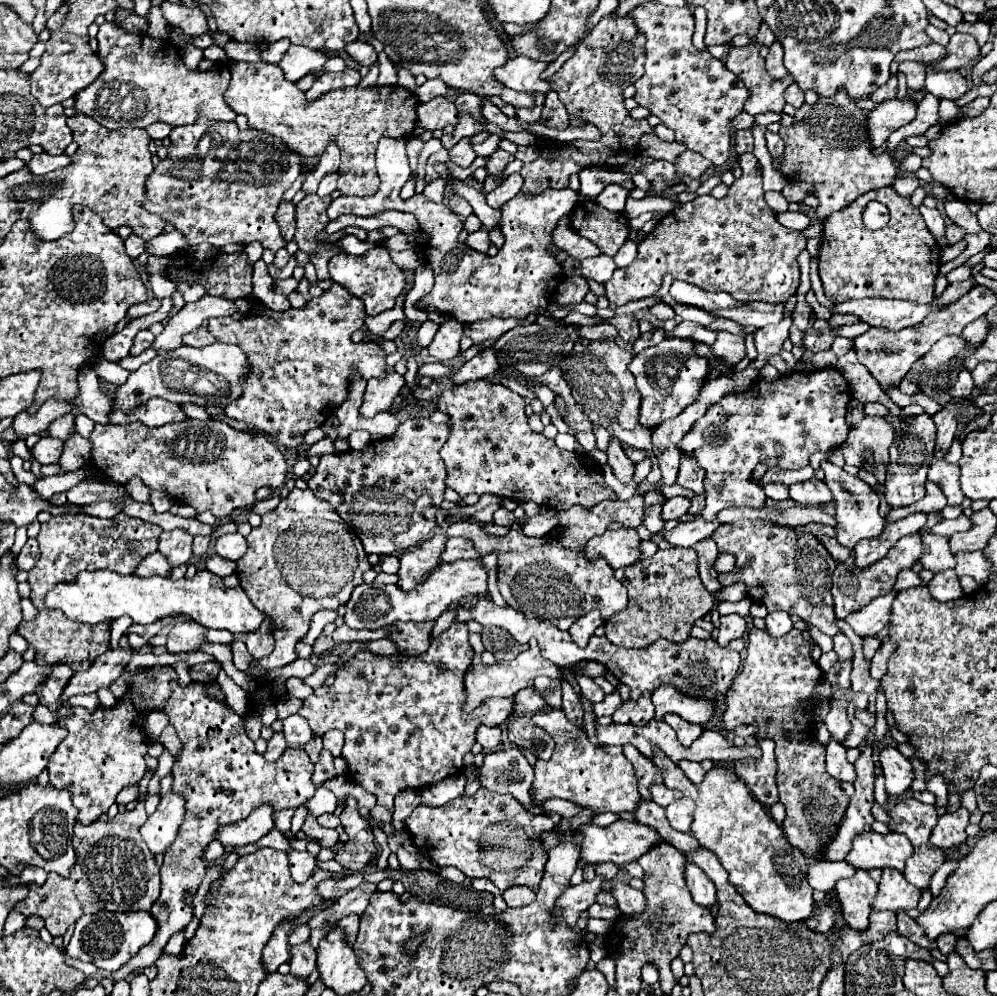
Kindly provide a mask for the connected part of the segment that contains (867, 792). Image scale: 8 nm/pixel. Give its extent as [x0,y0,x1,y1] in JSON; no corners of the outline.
[826,730,876,860]

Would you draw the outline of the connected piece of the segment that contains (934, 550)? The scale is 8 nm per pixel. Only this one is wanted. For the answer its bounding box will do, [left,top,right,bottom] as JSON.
[920,532,956,572]

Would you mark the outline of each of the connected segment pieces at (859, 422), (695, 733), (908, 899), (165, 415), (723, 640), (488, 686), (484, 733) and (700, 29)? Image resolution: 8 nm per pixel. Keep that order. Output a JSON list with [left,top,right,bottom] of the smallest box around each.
[[840,398,894,484],[664,714,704,746],[872,868,920,910],[110,398,188,426],[716,614,746,646],[466,640,562,712],[476,726,500,752],[693,7,707,50]]

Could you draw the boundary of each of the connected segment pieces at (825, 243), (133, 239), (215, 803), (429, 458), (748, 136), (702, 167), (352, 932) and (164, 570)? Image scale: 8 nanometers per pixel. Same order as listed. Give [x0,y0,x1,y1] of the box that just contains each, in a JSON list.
[[818,186,940,302],[124,234,146,260],[114,680,316,980],[308,418,450,590],[734,130,752,154],[674,150,712,184],[338,914,360,942],[134,552,170,576]]

